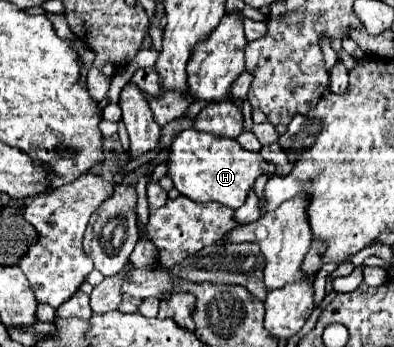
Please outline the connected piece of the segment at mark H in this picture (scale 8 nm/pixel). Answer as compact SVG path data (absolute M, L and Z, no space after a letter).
M188 128L188 130L182 130L174 136L170 148L168 148L168 160L166 160L166 166L168 166L168 176L172 178L174 182L174 188L188 196L190 200L194 202L220 202L228 208L238 208L244 204L246 200L246 194L250 190L250 186L254 184L254 180L262 174L262 172L268 172L266 168L266 162L260 154L254 154L250 150L244 150L234 138L218 138L214 134L206 134L206 132L198 132L194 128Z

